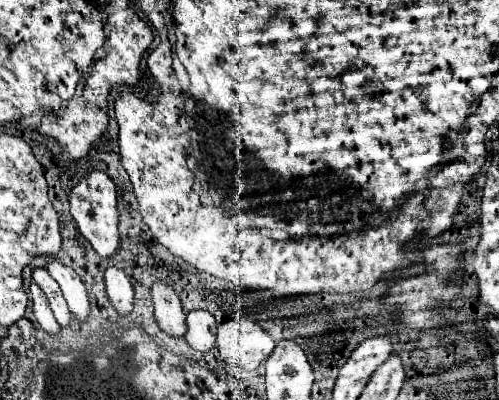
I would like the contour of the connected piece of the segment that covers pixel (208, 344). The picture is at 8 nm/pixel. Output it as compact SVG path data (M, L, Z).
M192 310L188 312L188 318L186 318L186 342L204 352L204 350L210 350L214 348L214 342L216 342L216 324L214 324L214 316L206 310Z

